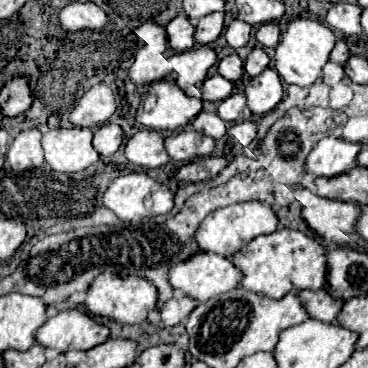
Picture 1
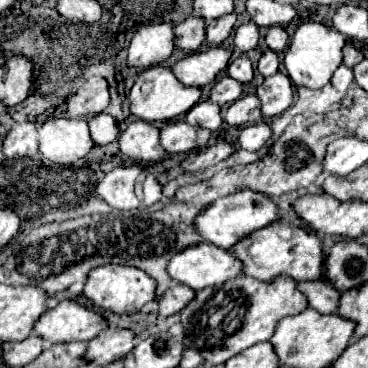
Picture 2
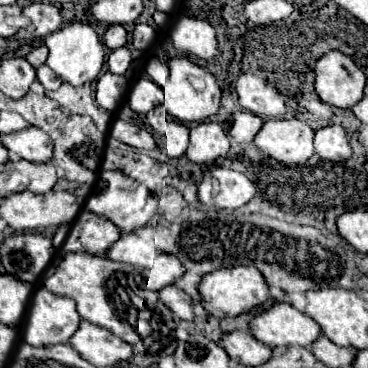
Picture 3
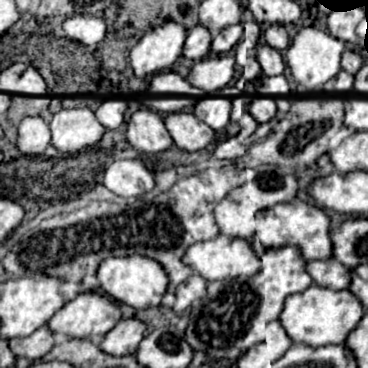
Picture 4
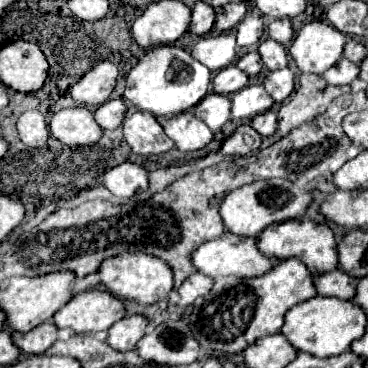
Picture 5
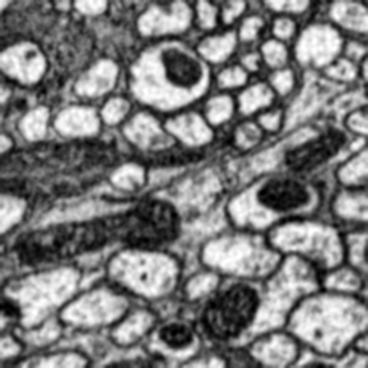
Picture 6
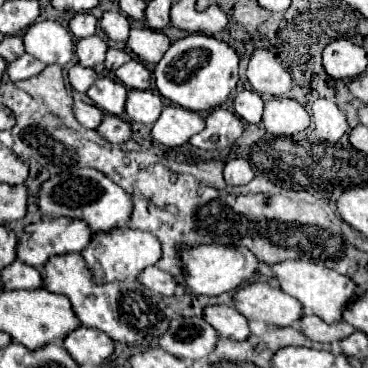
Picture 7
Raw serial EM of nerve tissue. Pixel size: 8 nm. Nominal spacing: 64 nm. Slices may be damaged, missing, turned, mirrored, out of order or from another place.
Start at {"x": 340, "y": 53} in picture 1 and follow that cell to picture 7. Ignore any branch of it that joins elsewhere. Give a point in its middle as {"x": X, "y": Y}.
{"x": 11, "y": 48}

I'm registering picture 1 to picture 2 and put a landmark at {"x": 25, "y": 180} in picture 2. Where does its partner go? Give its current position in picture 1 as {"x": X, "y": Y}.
{"x": 33, "y": 186}

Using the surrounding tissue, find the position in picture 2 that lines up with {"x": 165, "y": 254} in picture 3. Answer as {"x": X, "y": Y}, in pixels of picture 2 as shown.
{"x": 191, "y": 249}

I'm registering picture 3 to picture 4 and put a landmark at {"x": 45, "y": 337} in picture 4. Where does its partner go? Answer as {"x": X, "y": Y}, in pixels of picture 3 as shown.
{"x": 317, "y": 342}

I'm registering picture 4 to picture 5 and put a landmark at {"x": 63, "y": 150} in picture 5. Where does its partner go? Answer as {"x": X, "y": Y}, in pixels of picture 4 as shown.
{"x": 65, "y": 150}

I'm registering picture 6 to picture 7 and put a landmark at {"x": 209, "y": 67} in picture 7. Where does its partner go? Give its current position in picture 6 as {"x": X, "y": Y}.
{"x": 158, "y": 67}

